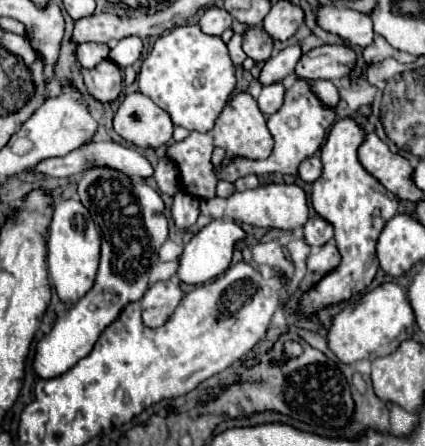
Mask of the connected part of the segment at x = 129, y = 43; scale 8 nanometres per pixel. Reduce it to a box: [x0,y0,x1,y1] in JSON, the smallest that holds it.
[109,37,143,69]

